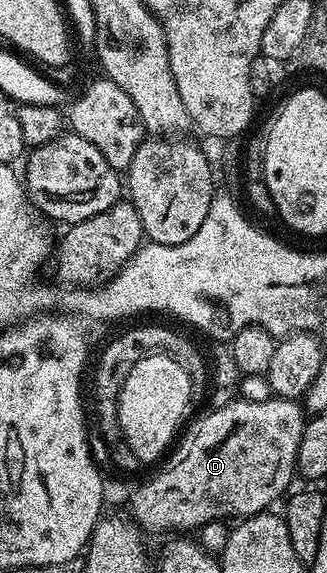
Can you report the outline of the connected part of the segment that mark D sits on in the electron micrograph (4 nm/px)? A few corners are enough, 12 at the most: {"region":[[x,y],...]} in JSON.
{"region":[[300,401],[188,423],[134,492],[142,531],[268,511],[295,478]]}

